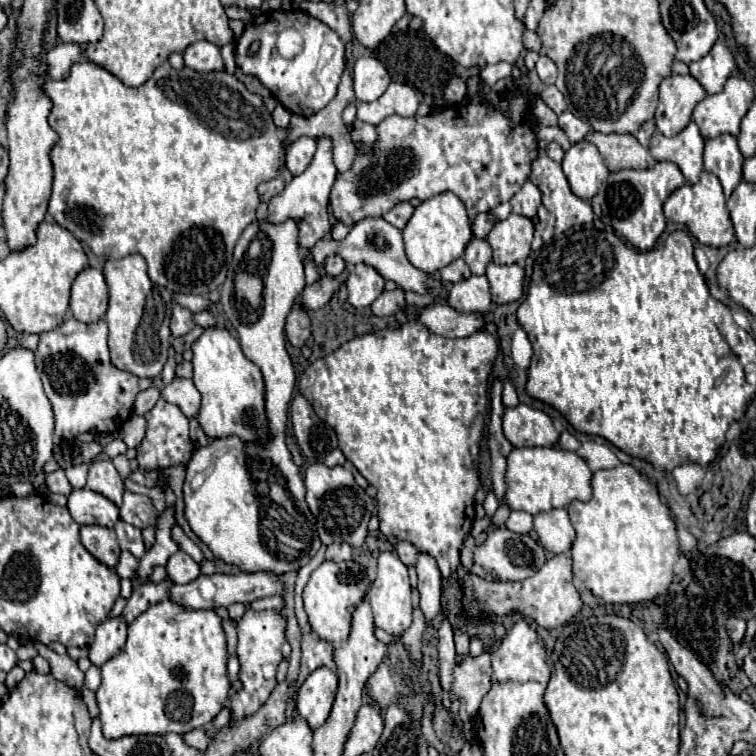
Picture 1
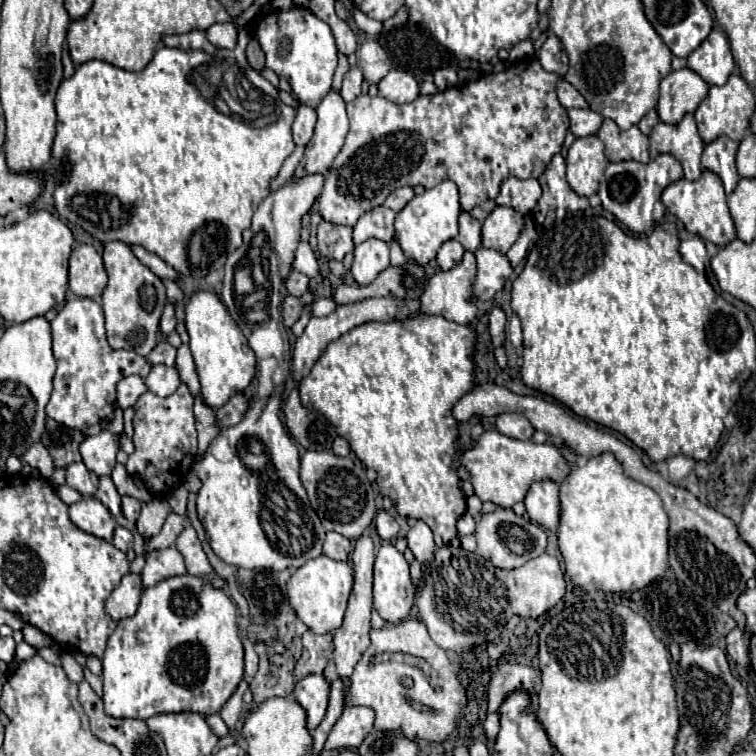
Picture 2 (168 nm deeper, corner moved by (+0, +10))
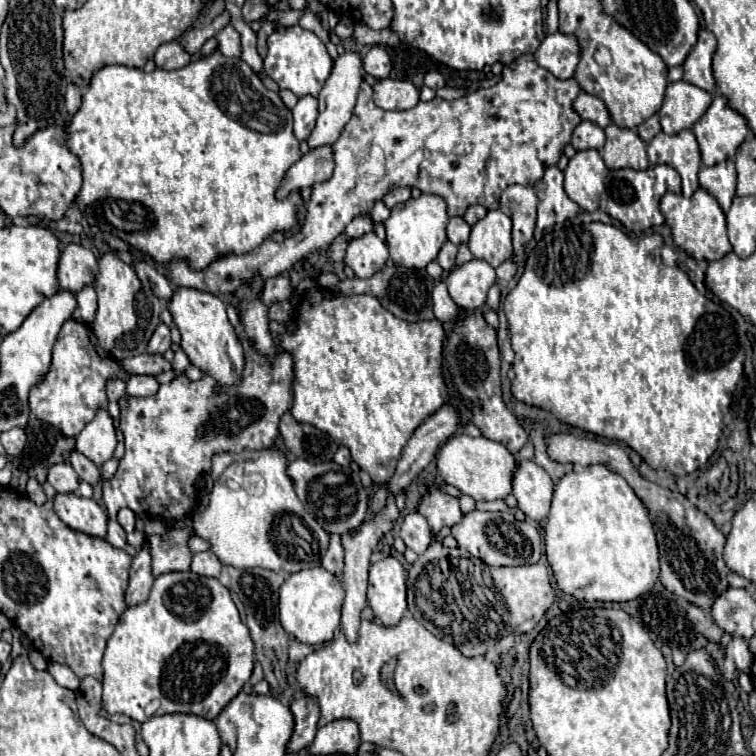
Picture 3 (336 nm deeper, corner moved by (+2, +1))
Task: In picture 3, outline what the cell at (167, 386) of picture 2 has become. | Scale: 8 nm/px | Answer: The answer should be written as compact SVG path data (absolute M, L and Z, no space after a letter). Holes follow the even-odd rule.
M131 375L127 379L127 395L129 397L149 397L157 393L157 379L151 375Z

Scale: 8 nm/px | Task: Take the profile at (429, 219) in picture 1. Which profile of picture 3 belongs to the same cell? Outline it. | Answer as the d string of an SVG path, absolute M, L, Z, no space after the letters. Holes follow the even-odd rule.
M421 195L419 199L409 199L391 209L389 219L385 221L387 231L387 247L389 259L401 267L409 269L425 269L439 253L441 245L447 241L445 227L447 227L447 207L439 195Z

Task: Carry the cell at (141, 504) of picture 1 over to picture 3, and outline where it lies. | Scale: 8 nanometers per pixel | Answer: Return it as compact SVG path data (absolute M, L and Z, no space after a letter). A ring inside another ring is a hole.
M121 509L119 511L119 523L127 533L135 531L135 513L131 509Z

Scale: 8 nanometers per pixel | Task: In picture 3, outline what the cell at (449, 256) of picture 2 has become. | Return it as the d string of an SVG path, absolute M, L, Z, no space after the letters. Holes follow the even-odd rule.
M445 241L439 255L437 255L437 261L443 267L443 273L449 273L455 267L455 257L457 257L457 247L453 243Z

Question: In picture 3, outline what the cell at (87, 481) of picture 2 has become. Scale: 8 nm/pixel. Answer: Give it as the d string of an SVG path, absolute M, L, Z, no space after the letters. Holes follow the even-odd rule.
M57 463L49 467L47 481L55 487L57 493L73 493L79 487L79 475L69 463Z

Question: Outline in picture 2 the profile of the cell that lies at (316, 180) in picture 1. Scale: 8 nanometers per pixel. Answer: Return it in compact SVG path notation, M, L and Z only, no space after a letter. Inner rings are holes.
M329 92L317 106L315 134L307 144L305 156L295 168L293 178L303 178L303 174L325 174L345 142L347 128L345 102L341 94Z

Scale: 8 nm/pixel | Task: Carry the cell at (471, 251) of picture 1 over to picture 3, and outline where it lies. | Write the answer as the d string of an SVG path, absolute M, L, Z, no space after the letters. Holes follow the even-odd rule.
M451 217L449 219L449 223L447 223L447 239L451 243L455 243L455 245L467 243L469 233L471 233L471 227L465 223L463 217Z

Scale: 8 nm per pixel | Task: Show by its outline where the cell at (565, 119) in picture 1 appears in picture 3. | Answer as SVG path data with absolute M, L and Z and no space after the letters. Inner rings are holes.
M581 121L573 135L571 135L571 145L577 151L585 151L585 149L601 149L605 145L605 133L599 125L591 123L591 121Z

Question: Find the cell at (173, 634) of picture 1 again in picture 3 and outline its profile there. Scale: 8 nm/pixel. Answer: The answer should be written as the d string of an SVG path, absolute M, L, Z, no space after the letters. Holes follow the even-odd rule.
M169 571L169 573L163 573L155 579L153 583L153 589L151 589L151 595L147 601L139 603L139 605L133 605L133 607L127 607L125 613L121 615L113 635L107 639L107 649L105 649L103 655L103 709L107 713L121 713L121 715L127 715L131 717L133 721L139 721L143 723L145 721L145 707L153 701L153 699L159 699L159 715L165 715L165 713L193 713L193 715L199 715L203 719L209 719L209 721L215 721L217 715L221 713L221 709L243 689L243 685L249 681L251 677L251 671L253 671L253 661L255 661L255 643L249 635L249 629L247 625L241 621L239 617L239 611L231 599L231 593L227 587L223 587L217 579L213 577L203 577L203 575L193 575L193 571Z

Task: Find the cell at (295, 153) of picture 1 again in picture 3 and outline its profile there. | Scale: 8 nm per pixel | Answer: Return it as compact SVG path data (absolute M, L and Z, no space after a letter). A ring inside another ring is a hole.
M305 95L305 99L299 99L293 107L293 119L295 119L295 137L299 141L305 141L317 121L317 99L313 95Z

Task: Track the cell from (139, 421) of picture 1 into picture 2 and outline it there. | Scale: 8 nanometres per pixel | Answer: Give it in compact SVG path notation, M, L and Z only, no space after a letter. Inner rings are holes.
M118 462L115 464L111 478L113 478L113 482L115 482L115 486L117 486L117 490L119 490L121 494L135 496L135 498L141 500L143 504L151 500L151 494L143 494L143 492L133 484L133 478L129 478L129 474L127 474L127 470L125 470L123 464Z

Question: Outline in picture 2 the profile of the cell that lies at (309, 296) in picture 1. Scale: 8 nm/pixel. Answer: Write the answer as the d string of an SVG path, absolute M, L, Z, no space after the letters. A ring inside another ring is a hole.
M291 270L287 278L287 292L291 296L303 296L309 290L309 278L297 270Z

